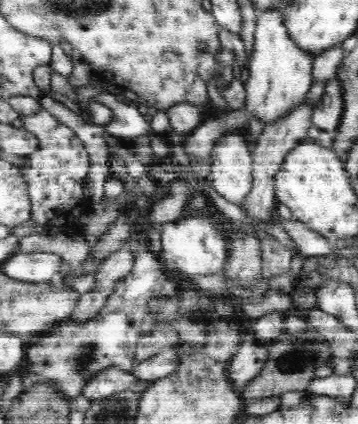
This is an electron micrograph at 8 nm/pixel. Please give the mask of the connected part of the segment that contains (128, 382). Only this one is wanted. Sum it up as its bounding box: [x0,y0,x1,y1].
[82,367,139,401]

